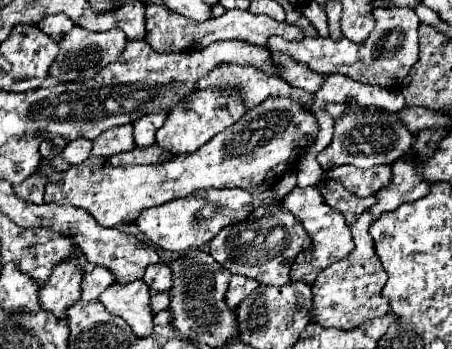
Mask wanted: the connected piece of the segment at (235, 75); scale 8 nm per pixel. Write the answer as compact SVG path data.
M221 64L217 66L211 74L203 76L197 80L195 88L215 88L215 86L225 86L225 88L235 88L237 94L243 94L247 98L247 108L259 106L267 96L287 96L301 100L305 108L311 108L313 104L313 94L307 94L305 90L291 90L287 82L283 82L279 76L265 74L259 68L253 66L241 66L241 64Z

